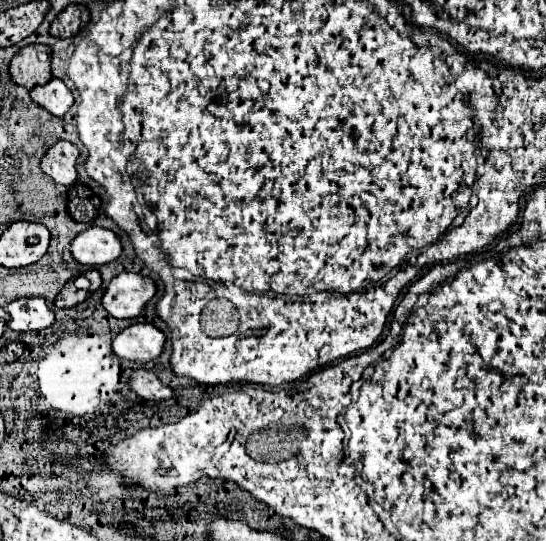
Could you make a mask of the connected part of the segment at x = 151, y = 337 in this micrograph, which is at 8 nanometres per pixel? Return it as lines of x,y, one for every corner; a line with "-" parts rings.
135,322
113,340
113,352
133,362
157,360
165,348
165,334
147,322

